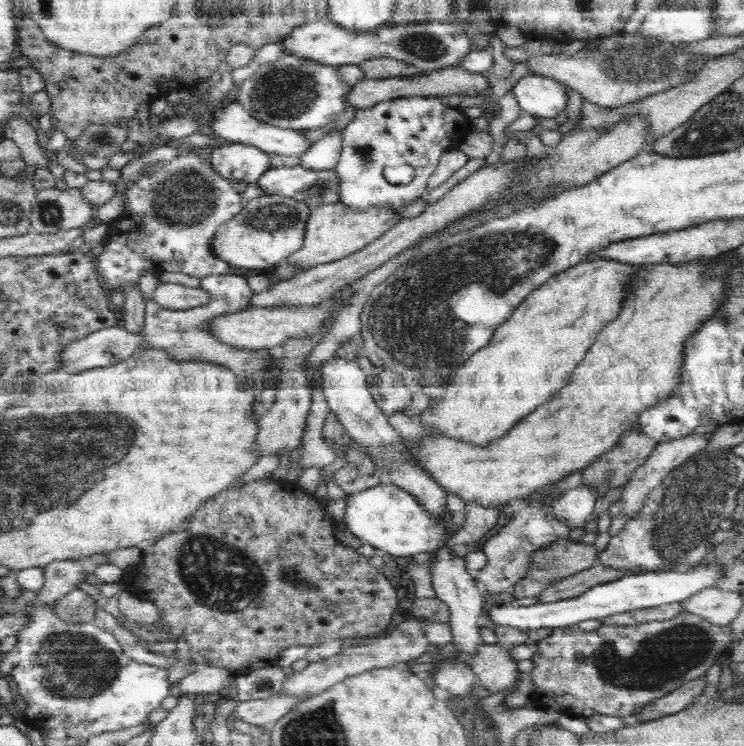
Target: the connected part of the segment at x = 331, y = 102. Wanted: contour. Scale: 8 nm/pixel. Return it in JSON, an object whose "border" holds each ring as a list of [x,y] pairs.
{"border":[[[285,53],[270,64],[262,64],[254,76],[240,84],[237,102],[254,119],[271,126],[300,132],[322,129],[348,107],[346,98],[351,87],[336,72],[337,66],[304,61]]]}

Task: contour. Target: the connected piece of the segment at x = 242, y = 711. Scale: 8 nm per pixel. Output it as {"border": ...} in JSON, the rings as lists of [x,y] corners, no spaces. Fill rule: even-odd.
{"border":[[[274,695],[262,700],[239,702],[234,712],[230,714],[229,723],[242,720],[256,726],[274,724],[280,718],[287,716],[296,709],[304,698],[296,695]]]}

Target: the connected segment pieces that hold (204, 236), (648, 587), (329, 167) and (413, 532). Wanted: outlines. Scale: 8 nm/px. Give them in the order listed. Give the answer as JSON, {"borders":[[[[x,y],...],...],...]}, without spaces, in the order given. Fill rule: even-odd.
{"borders":[[[[198,149],[180,152],[170,162],[158,162],[144,169],[135,183],[126,186],[124,192],[126,202],[122,216],[108,224],[109,229],[104,237],[107,245],[96,256],[96,273],[100,276],[106,293],[109,294],[114,289],[124,290],[126,287],[138,285],[142,275],[156,281],[159,274],[172,271],[189,274],[199,279],[218,274],[247,275],[246,270],[231,268],[221,258],[214,256],[210,248],[216,230],[243,209],[242,193],[232,189],[233,183],[220,177],[209,165],[207,152]]],[[[701,568],[686,571],[648,572],[644,574],[630,574],[623,576],[619,580],[608,582],[608,584],[598,584],[568,600],[558,600],[558,602],[521,602],[514,605],[503,605],[492,608],[488,616],[483,620],[488,626],[510,626],[520,630],[529,629],[550,629],[574,626],[582,620],[602,619],[624,612],[631,612],[635,609],[653,608],[683,602],[694,596],[698,592],[708,588],[716,588],[714,584],[721,578],[718,570],[712,568]]],[[[332,130],[300,156],[300,165],[308,171],[332,171],[340,159],[342,138],[342,131]]],[[[382,482],[346,497],[344,518],[350,532],[362,542],[367,542],[392,556],[405,557],[419,552],[437,552],[438,548],[446,546],[447,540],[457,529],[449,509],[444,510],[444,514],[440,514],[436,519],[436,516],[431,516],[420,506],[412,494],[392,482]]]]}

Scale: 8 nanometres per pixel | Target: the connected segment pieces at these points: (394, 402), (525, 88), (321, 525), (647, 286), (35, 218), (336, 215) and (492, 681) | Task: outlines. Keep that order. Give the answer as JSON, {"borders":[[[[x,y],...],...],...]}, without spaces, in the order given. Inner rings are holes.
{"borders":[[[[377,369],[378,376],[368,382],[369,391],[384,414],[402,412],[412,402],[412,388],[388,371]]],[[[528,74],[513,86],[514,97],[522,111],[537,118],[555,118],[566,110],[565,85],[554,78],[540,74]]],[[[265,477],[243,484],[240,488],[220,491],[212,498],[202,503],[194,512],[194,518],[186,530],[170,532],[156,539],[148,550],[142,550],[141,560],[131,572],[127,572],[127,579],[132,580],[132,574],[140,570],[147,575],[148,581],[138,596],[152,602],[158,609],[164,611],[162,623],[173,635],[176,641],[181,635],[186,637],[190,650],[195,650],[204,657],[208,664],[234,669],[239,674],[248,674],[253,670],[275,664],[282,652],[294,644],[322,644],[330,640],[354,640],[364,638],[372,640],[372,636],[390,628],[390,620],[397,608],[397,591],[394,586],[382,576],[382,571],[372,567],[368,558],[362,556],[356,549],[342,545],[332,531],[336,522],[326,516],[322,495],[308,494],[295,483],[281,483]]],[[[706,258],[705,260],[700,261],[690,261],[684,265],[668,265],[668,264],[655,264],[651,266],[647,265],[647,269],[643,271],[643,277],[639,279],[638,286],[639,290],[635,290],[635,279],[633,279],[633,289],[630,295],[624,300],[622,312],[614,321],[610,322],[604,327],[604,330],[598,334],[596,338],[596,344],[588,349],[588,352],[584,355],[584,358],[580,361],[580,364],[575,368],[575,370],[570,374],[570,384],[560,388],[548,402],[544,402],[542,406],[538,406],[532,414],[528,414],[526,418],[522,418],[504,438],[493,439],[489,443],[485,443],[484,446],[474,446],[472,443],[464,441],[464,439],[455,439],[450,438],[448,435],[444,435],[442,431],[438,428],[428,428],[426,430],[426,436],[422,440],[422,444],[412,444],[410,440],[404,440],[404,444],[408,446],[410,452],[414,452],[414,460],[420,464],[420,467],[423,468],[442,489],[452,494],[456,494],[462,498],[463,501],[467,504],[476,504],[486,507],[500,507],[506,504],[509,500],[515,498],[527,497],[528,494],[536,493],[536,490],[542,489],[556,483],[558,480],[563,479],[564,477],[571,474],[575,470],[583,469],[585,466],[588,466],[591,461],[596,460],[601,454],[609,451],[616,443],[617,439],[620,438],[621,434],[624,434],[624,431],[630,430],[632,426],[639,422],[639,414],[644,412],[648,407],[653,407],[656,403],[664,402],[666,399],[669,399],[669,396],[677,389],[677,386],[680,383],[680,367],[683,361],[683,348],[685,345],[685,340],[692,334],[697,331],[697,328],[704,322],[705,319],[709,318],[709,314],[716,308],[717,304],[721,302],[722,298],[722,284],[720,280],[712,280],[710,284],[703,283],[701,280],[700,274],[702,268],[708,262],[712,262],[712,258]]],[[[80,189],[36,190],[29,213],[29,233],[57,234],[82,229],[96,218],[96,208],[83,201]]],[[[339,202],[317,206],[310,211],[300,250],[291,254],[285,263],[293,265],[293,268],[305,270],[342,260],[375,242],[388,230],[397,226],[400,211],[401,209],[385,212],[385,209],[370,208],[364,213],[352,213]]],[[[482,644],[478,652],[469,660],[480,686],[488,689],[490,694],[501,690],[516,689],[518,684],[517,663],[512,660],[510,650],[495,644]]]]}

